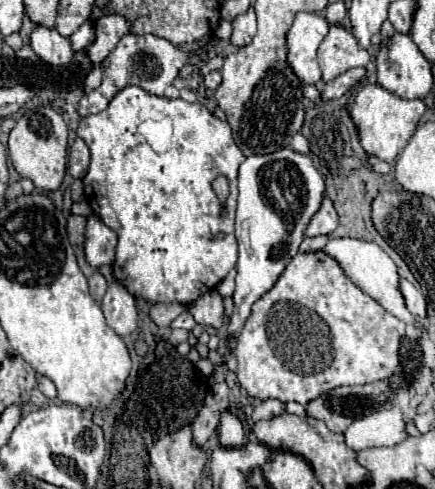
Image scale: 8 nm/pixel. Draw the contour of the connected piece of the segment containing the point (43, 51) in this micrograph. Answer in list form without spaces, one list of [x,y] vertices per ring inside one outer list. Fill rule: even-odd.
[[[36,27],[32,33],[32,39],[30,39],[30,45],[42,61],[56,65],[56,67],[68,65],[72,61],[72,55],[74,55],[70,41],[66,37],[62,37],[56,29]]]

